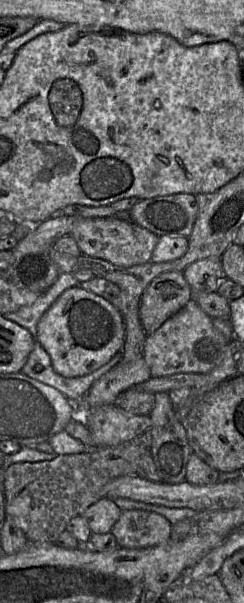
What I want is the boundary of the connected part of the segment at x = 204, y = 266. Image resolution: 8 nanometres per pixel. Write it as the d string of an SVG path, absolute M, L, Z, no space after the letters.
M220 258L201 259L189 264L182 271L190 285L192 299L202 292L216 292L218 284L227 278Z

